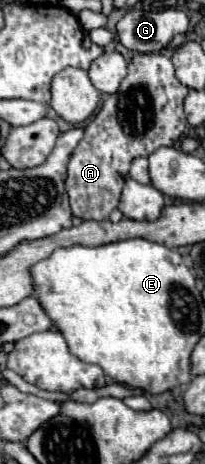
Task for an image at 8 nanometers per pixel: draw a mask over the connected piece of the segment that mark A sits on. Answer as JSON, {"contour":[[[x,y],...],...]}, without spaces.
{"contour":[[[139,53],[129,61],[119,91],[103,101],[101,111],[87,125],[83,141],[69,159],[65,189],[77,217],[95,221],[107,219],[119,203],[133,157],[149,157],[157,147],[173,147],[179,143],[187,127],[183,111],[187,91],[189,89],[175,77],[173,63],[167,55]]]}

